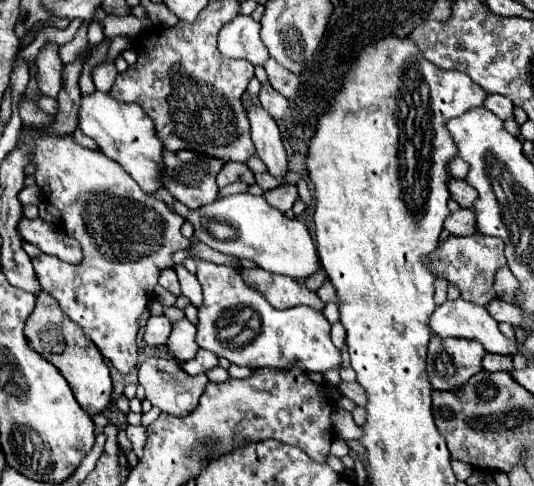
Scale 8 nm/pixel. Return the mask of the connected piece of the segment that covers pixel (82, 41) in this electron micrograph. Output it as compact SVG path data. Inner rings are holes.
M83 23L81 29L77 31L75 39L67 45L61 45L59 47L59 55L63 59L63 63L73 63L77 59L81 59L85 55L85 51L89 49L89 39L87 39L87 29L89 29L89 23Z

